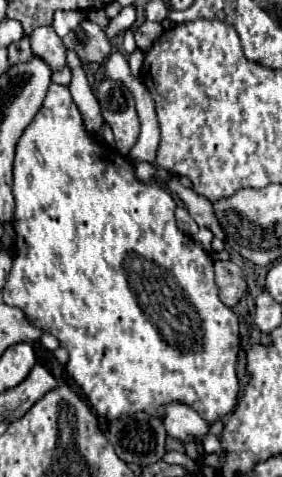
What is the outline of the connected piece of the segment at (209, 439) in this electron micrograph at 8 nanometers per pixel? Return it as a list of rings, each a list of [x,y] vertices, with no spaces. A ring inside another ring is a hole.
[[[207,435],[207,437],[205,437],[203,449],[205,449],[205,453],[207,453],[207,455],[209,455],[209,453],[217,453],[217,455],[223,455],[223,453],[225,453],[225,449],[223,449],[221,441],[219,441],[215,435]]]

